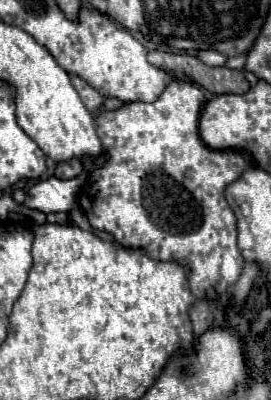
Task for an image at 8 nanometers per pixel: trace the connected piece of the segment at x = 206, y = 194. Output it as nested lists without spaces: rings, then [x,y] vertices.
[[[174,80],[170,82],[170,86],[166,86],[166,90],[160,94],[160,98],[152,104],[144,104],[144,102],[132,102],[132,104],[126,104],[114,112],[98,112],[94,116],[94,122],[96,122],[96,130],[98,130],[98,136],[104,144],[104,148],[108,148],[108,162],[104,168],[96,168],[90,172],[90,180],[88,180],[88,186],[82,190],[82,196],[80,196],[80,208],[84,210],[88,222],[98,228],[98,230],[106,230],[110,232],[122,246],[126,248],[144,248],[144,252],[154,258],[154,260],[162,260],[162,262],[178,262],[182,264],[184,268],[188,268],[186,276],[188,276],[188,286],[190,286],[190,292],[194,294],[194,298],[206,298],[206,300],[218,300],[222,298],[226,292],[232,290],[232,286],[236,284],[238,276],[242,274],[242,268],[244,268],[244,258],[236,246],[236,216],[232,212],[232,208],[228,206],[226,198],[224,198],[224,190],[228,184],[236,182],[242,172],[248,168],[248,162],[242,158],[242,154],[234,152],[234,150],[212,150],[208,148],[202,140],[200,140],[200,134],[198,134],[198,116],[200,116],[200,110],[202,110],[202,102],[204,102],[204,94],[202,90],[194,84],[194,82],[180,82],[180,80]]]

